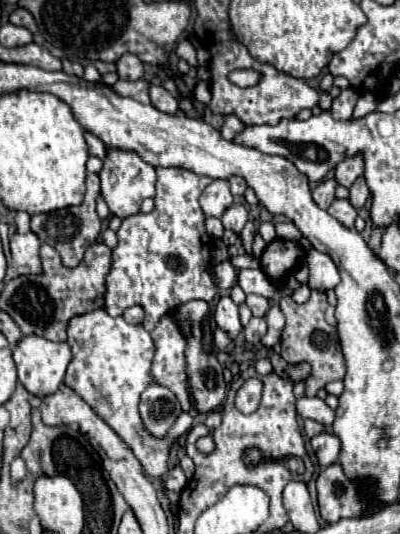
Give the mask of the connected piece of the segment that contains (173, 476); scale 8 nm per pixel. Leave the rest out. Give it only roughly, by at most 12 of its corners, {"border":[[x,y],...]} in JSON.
{"border":[[180,466],[168,472],[164,486],[174,492],[182,492],[186,476]]}

